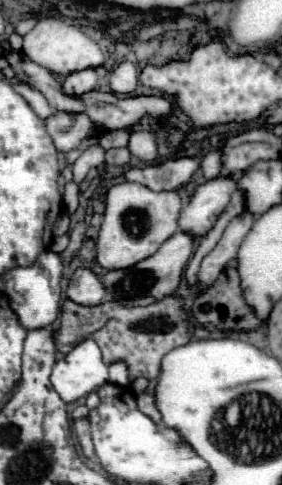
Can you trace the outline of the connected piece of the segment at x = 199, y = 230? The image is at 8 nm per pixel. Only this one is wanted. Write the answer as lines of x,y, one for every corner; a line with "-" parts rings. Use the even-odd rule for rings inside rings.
214,178
198,186
188,206
182,208
182,214
178,218
180,230
194,234
194,238
206,236
236,188
236,178

